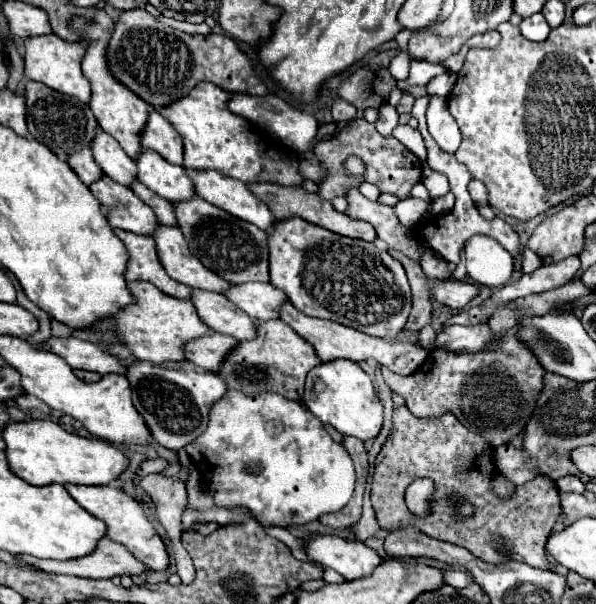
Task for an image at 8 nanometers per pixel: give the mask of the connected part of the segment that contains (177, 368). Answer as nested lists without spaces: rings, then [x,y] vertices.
[[[135,362],[129,366],[127,380],[133,390],[133,406],[145,420],[151,438],[173,452],[205,432],[211,406],[227,392],[225,382],[217,374],[197,368],[193,362],[173,364],[173,370],[149,362]]]

